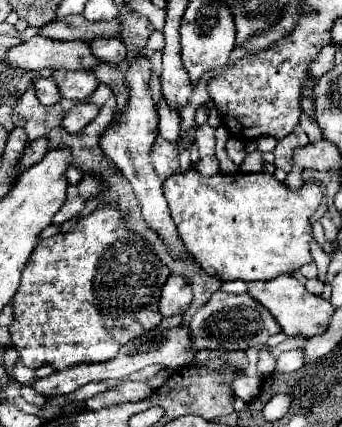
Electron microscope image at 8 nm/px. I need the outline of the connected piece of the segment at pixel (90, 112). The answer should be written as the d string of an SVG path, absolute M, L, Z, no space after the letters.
M89 102L75 104L75 106L65 114L65 118L61 120L61 128L65 128L67 132L79 132L79 130L83 130L97 114L99 114L99 108L97 108L95 104L89 104Z

